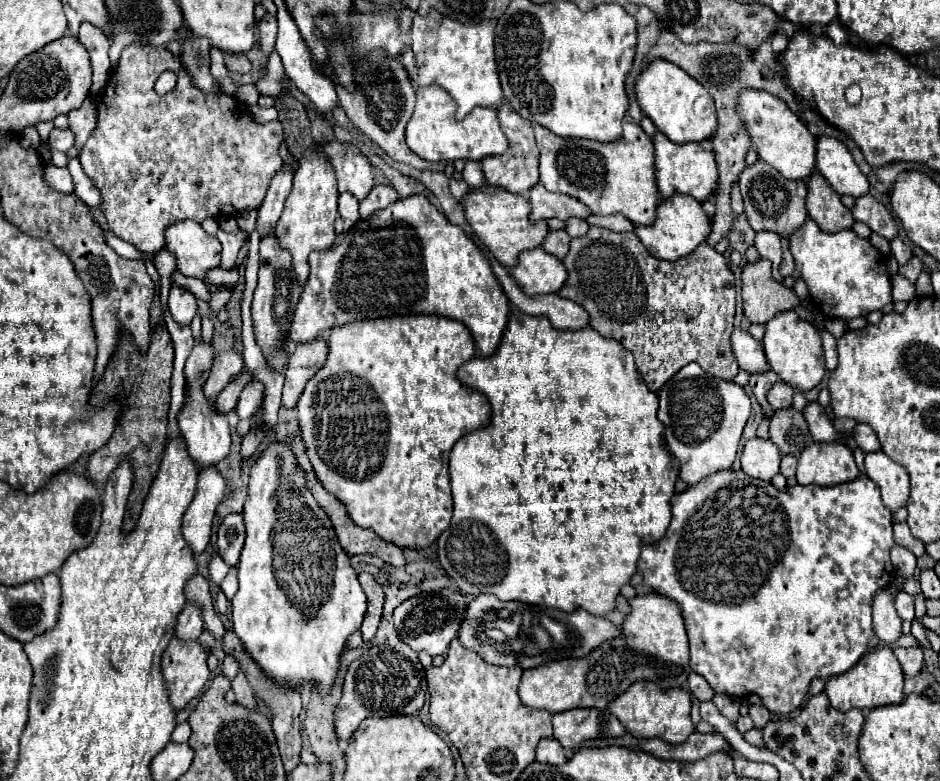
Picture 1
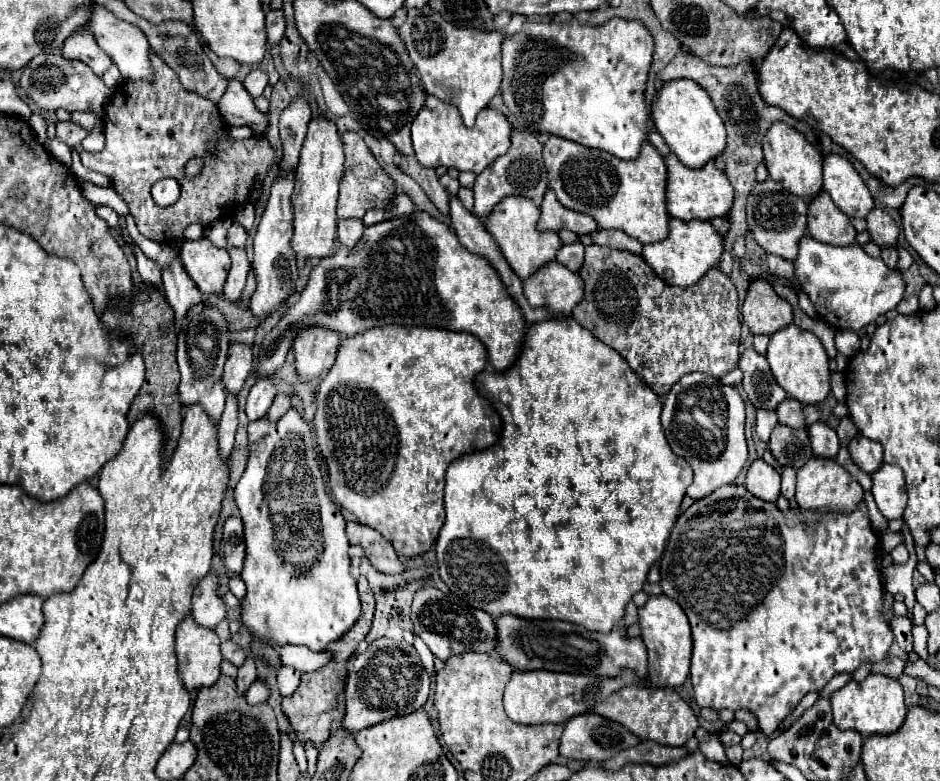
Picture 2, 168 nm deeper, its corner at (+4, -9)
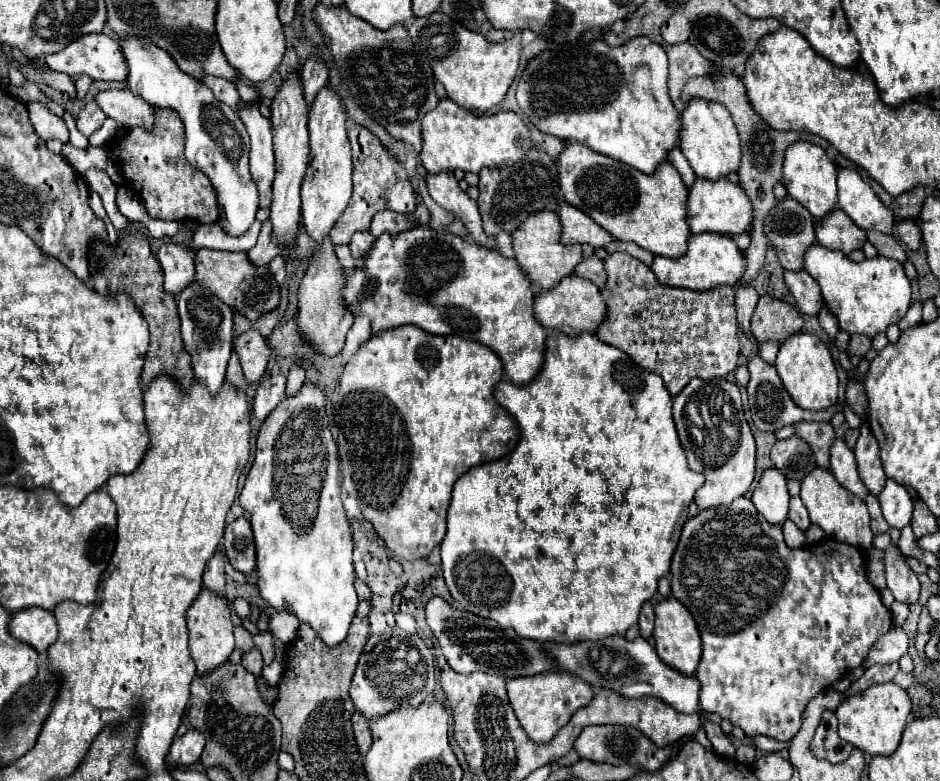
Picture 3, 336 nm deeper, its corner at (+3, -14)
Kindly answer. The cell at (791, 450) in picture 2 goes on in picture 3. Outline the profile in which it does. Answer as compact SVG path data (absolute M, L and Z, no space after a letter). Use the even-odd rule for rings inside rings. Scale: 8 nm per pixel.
M797 436L787 440L777 440L771 450L771 460L777 470L785 474L785 478L801 480L815 468L815 458L809 444Z

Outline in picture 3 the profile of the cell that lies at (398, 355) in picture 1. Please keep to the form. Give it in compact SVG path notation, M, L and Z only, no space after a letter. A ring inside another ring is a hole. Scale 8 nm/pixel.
M401 326L393 330L385 330L381 334L371 336L345 364L345 370L339 378L339 402L333 412L335 426L339 428L337 436L337 448L339 448L339 464L341 464L341 486L345 492L349 492L353 498L357 498L361 504L363 516L373 524L377 536L385 542L385 546L397 554L401 560L419 560L427 558L435 546L441 544L445 536L445 516L447 516L447 506L451 502L451 490L455 480L465 474L471 466L485 464L491 460L497 460L505 456L507 452L513 450L513 446L519 442L519 428L513 416L501 408L495 398L493 398L493 388L501 380L503 366L501 360L495 356L493 350L489 350L485 344L475 342L475 340L463 340L459 336L435 336L429 334L417 326Z

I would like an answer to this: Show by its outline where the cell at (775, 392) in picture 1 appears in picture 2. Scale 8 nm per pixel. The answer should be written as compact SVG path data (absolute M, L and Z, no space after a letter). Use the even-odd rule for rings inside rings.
M786 399L784 403L780 403L780 407L776 409L780 425L792 427L792 429L808 429L806 421L804 421L804 411L802 411L802 403L796 399Z

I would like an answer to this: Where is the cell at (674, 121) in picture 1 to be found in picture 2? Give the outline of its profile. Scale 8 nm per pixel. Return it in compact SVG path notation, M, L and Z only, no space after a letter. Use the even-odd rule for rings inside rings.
M690 79L664 83L652 105L652 119L672 153L688 167L704 167L726 149L726 129L708 93Z

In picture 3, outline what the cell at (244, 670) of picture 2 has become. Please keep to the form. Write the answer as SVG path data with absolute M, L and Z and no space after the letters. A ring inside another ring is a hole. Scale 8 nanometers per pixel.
M253 648L253 650L245 652L245 654L243 654L243 660L241 660L241 664L243 664L243 668L245 668L245 670L249 670L251 674L255 674L255 676L261 676L263 660L261 660L261 652L259 652L257 648Z

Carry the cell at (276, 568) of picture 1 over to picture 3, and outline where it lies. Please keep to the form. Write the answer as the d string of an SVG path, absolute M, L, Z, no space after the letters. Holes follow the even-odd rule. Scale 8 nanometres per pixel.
M307 384L297 396L285 398L277 404L277 408L259 428L255 460L239 494L239 502L251 522L255 536L257 586L261 598L275 612L287 610L295 614L299 622L309 624L327 646L337 646L347 638L357 610L357 594L353 588L355 572L351 562L353 538L343 502L339 498L341 482L337 446L331 430L319 418L319 412L323 414L323 410L323 388L315 384Z

